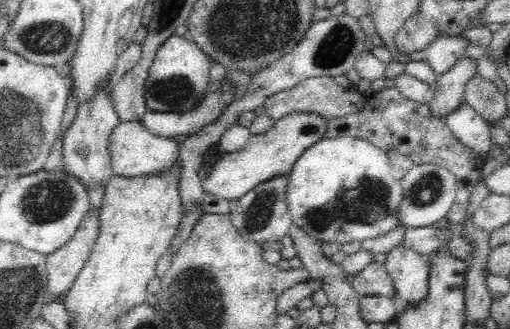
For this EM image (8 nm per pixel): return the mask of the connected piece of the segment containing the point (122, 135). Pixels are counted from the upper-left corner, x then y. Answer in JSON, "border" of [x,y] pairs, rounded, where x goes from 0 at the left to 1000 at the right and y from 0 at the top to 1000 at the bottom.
{"border":[[[273,365],[233,374],[214,422],[212,459],[220,498],[220,526],[231,538],[276,538],[276,532],[316,532],[335,508],[353,498],[349,441],[339,419],[310,416],[288,395]]]}

